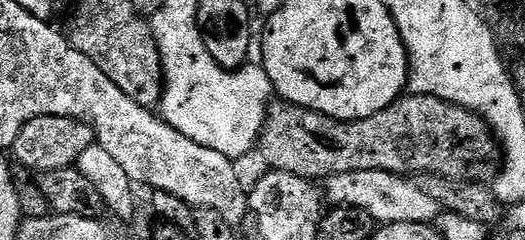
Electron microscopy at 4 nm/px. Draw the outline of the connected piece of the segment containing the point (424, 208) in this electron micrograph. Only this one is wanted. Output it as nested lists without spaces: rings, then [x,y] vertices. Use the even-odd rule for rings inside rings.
[[[357,171],[356,173],[339,173],[335,177],[326,178],[325,197],[332,206],[348,205],[361,211],[369,211],[376,223],[421,223],[434,222],[441,208],[414,180],[398,173],[385,171]]]

